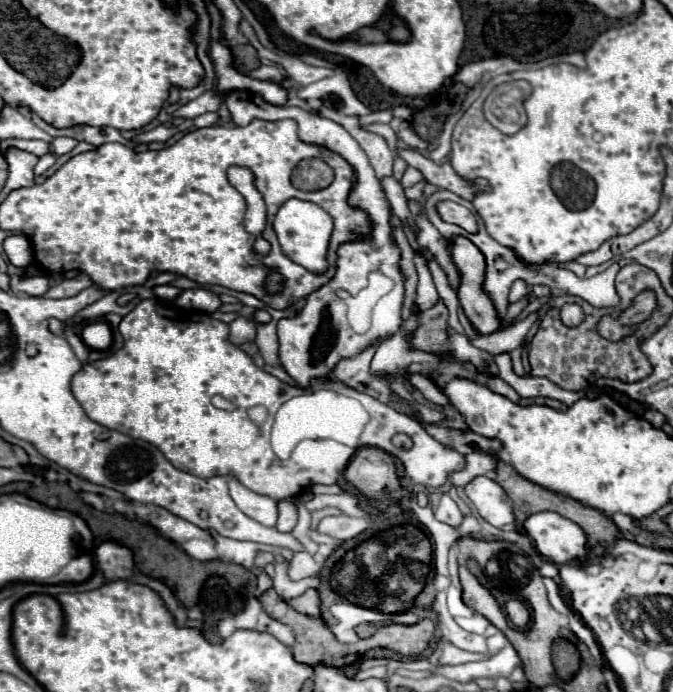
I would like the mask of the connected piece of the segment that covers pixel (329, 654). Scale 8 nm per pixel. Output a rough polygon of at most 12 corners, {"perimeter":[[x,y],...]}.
{"perimeter":[[266,591],[270,617],[296,633],[294,659],[304,665],[346,667],[378,643],[338,643],[318,617],[292,609]]}

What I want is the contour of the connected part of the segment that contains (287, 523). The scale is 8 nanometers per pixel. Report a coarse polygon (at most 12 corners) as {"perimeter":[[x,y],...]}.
{"perimeter":[[278,501],[278,525],[282,533],[296,527],[298,513],[290,501]]}

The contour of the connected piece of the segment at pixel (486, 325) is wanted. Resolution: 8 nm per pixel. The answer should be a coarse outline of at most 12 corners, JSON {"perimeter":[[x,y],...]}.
{"perimeter":[[466,237],[450,241],[460,271],[458,301],[480,335],[500,329],[482,291],[484,259]]}

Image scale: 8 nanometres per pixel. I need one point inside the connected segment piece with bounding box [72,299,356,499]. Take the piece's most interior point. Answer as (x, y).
(157, 388)

